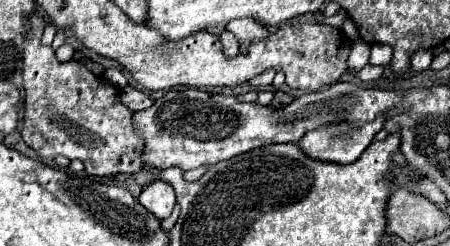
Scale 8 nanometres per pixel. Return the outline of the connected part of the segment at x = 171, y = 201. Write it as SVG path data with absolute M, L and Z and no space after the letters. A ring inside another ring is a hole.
M153 180L149 182L141 196L139 196L139 202L141 206L151 212L155 218L159 220L165 220L171 212L173 212L173 206L175 206L175 192L169 184L161 182L161 180Z

